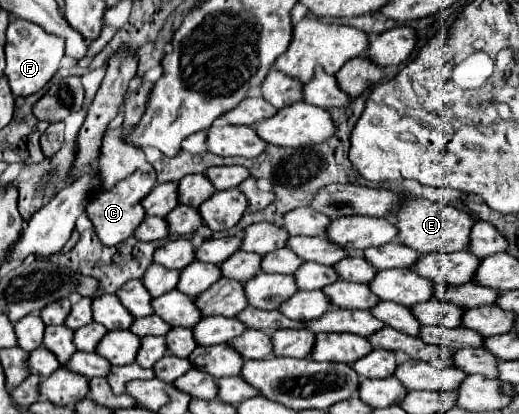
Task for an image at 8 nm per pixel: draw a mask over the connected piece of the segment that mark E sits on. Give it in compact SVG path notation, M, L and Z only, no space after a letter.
M409 195L409 199L403 203L401 211L395 213L393 217L395 227L399 229L397 239L415 249L419 255L427 255L433 251L443 251L443 253L455 253L455 251L465 251L469 249L469 235L471 235L471 227L475 223L475 219L463 211L463 209L455 209L453 205L439 205L435 201L427 201L419 195Z

